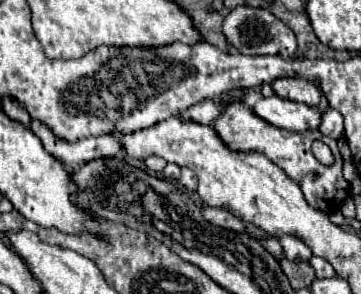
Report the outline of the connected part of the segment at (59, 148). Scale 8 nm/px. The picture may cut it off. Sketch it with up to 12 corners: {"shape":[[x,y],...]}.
{"shape":[[43,123],[31,131],[43,149],[65,167],[91,159],[115,157],[121,151],[115,135],[67,143]]}

